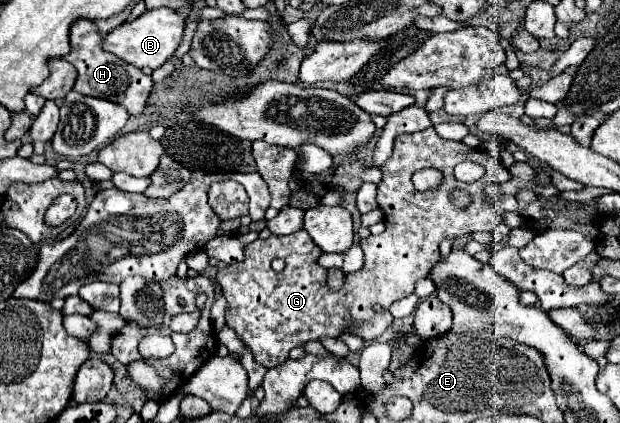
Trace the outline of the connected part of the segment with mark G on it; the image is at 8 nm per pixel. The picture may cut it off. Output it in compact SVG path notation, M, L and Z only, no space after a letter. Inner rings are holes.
M434 128L396 136L394 152L380 170L382 180L378 182L376 200L384 212L386 230L380 236L362 240L364 266L358 272L348 274L340 290L332 292L328 288L326 270L318 264L322 250L318 250L306 230L298 230L290 236L254 240L244 248L244 262L220 268L216 278L228 302L226 324L236 330L258 364L274 368L288 360L292 348L326 336L340 338L344 332L352 332L362 340L376 340L392 322L392 314L386 310L394 300L412 294L416 282L428 276L430 268L440 258L438 246L444 238L458 238L466 232L480 230L492 232L502 222L504 210L500 204L486 200L486 186L490 182L508 182L512 178L508 168L492 156L486 156L484 150L474 150L462 142L440 138ZM464 160L484 166L484 180L474 184L458 182L452 170ZM422 168L444 172L444 182L434 190L418 192L412 184L412 174ZM454 188L462 188L472 196L472 206L468 210L454 210L450 204L448 194ZM274 258L286 262L282 272L272 270L270 262ZM372 304L380 304L384 312L374 312Z

